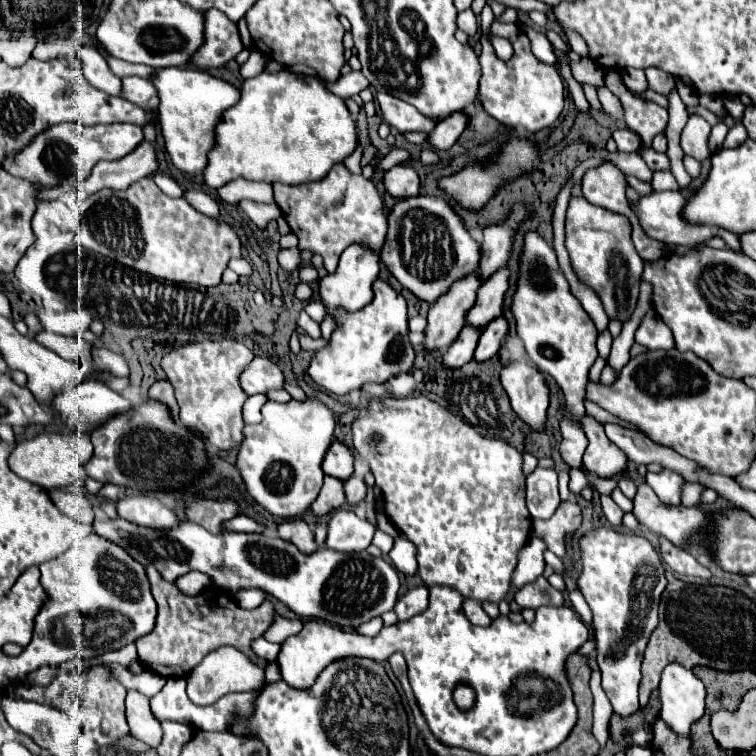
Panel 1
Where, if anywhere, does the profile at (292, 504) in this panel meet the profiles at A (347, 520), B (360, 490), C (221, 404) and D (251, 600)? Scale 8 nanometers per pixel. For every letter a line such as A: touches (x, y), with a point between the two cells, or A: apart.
A: apart
B: apart
C: touches (241, 436)
D: apart

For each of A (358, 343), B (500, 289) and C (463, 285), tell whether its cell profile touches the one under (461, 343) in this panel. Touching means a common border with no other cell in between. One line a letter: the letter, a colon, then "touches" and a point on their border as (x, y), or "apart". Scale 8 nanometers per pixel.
A: apart
B: touches (474, 326)
C: touches (454, 340)

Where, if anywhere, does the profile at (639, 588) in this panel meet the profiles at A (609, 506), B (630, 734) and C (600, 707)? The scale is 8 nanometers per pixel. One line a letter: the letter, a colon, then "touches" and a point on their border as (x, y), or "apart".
A: touches (612, 526)
B: touches (629, 715)
C: touches (605, 691)

